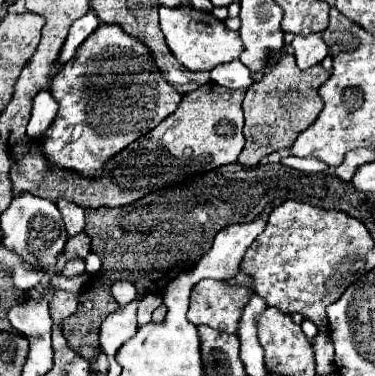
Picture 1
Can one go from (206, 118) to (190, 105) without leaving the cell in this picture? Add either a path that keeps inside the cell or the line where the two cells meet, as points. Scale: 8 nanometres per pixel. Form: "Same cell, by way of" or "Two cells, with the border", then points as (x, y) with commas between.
Same cell, by way of (201, 110)

